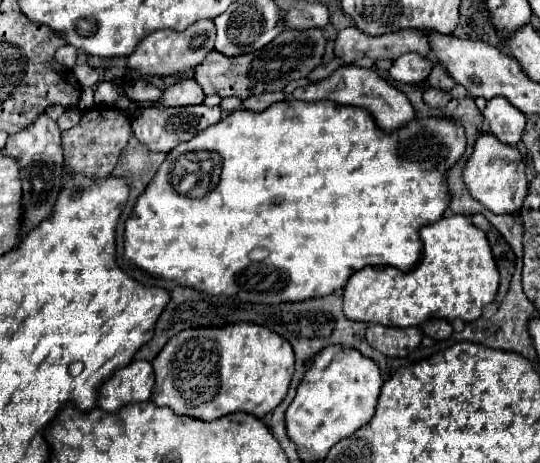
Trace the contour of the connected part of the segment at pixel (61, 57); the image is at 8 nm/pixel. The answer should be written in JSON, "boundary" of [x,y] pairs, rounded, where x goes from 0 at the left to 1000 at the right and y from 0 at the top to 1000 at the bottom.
{"boundary":[[[128,95],[113,99],[106,112],[102,112],[102,134],[120,143],[120,147],[135,147],[139,143],[139,125],[143,125],[143,108]]]}

